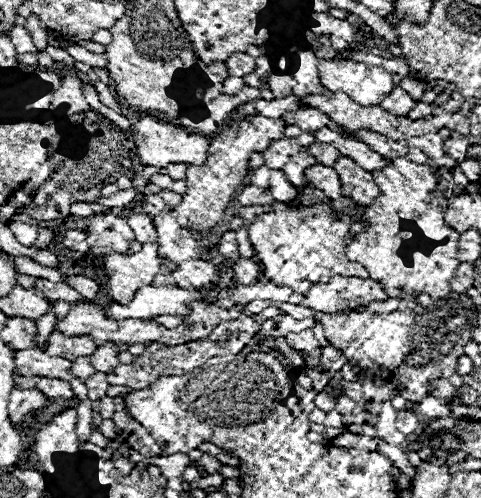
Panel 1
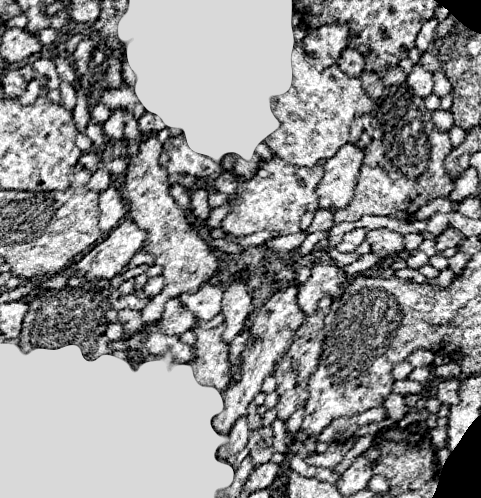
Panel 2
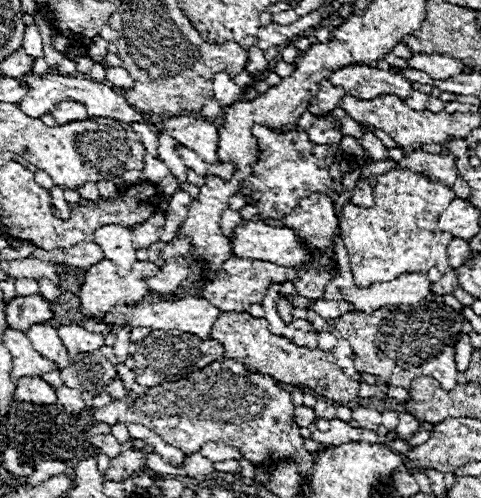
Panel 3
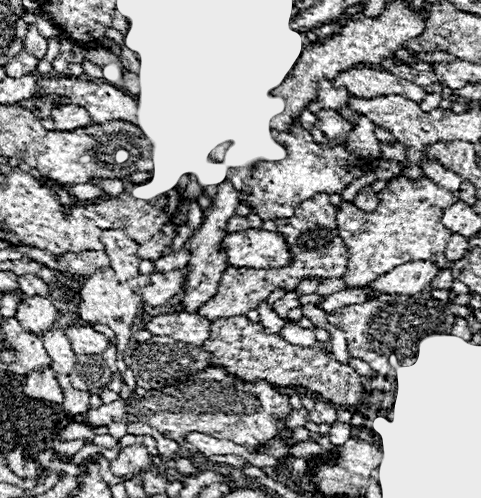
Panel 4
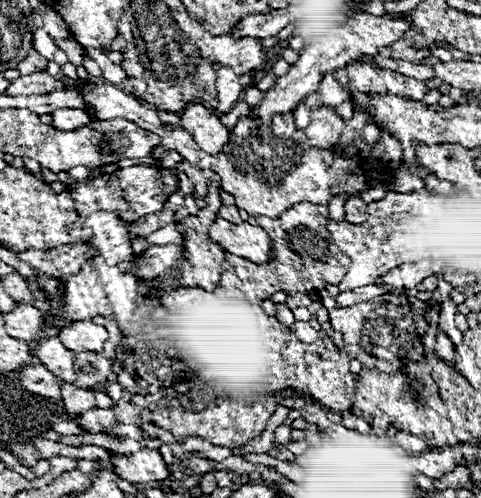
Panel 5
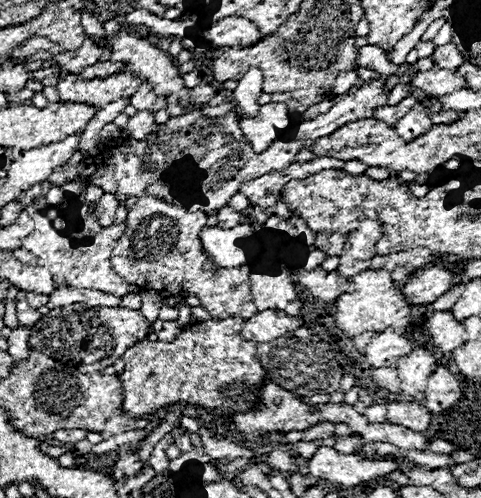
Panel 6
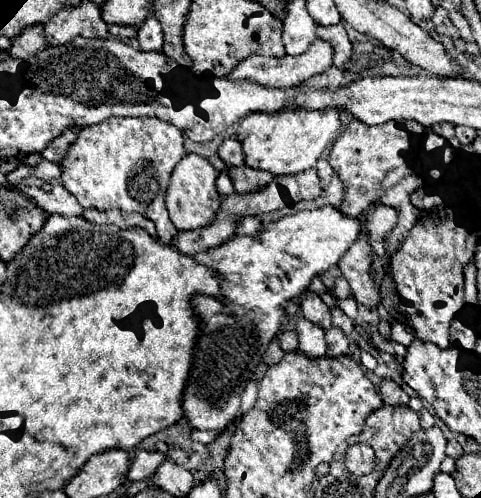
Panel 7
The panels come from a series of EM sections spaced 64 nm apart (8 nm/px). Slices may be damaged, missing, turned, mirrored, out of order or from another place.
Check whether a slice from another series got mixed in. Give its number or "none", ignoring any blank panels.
7

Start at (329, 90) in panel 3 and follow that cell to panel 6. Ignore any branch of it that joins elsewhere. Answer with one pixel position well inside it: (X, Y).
(144, 99)

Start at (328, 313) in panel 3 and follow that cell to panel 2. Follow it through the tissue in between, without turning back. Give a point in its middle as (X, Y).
(324, 219)

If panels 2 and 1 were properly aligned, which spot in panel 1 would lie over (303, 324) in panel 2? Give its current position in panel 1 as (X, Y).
(199, 341)

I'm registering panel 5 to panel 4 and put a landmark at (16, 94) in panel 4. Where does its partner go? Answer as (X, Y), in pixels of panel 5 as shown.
(19, 93)

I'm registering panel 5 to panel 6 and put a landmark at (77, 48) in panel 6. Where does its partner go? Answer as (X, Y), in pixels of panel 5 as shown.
(411, 43)

